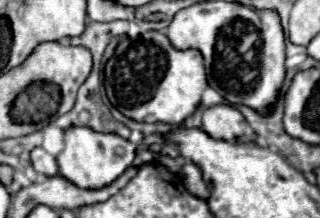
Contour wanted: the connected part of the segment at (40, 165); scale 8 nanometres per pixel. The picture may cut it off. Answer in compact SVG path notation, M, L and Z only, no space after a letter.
M44 148L32 150L32 164L34 164L34 170L44 176L58 176L56 158L52 154L48 154Z

